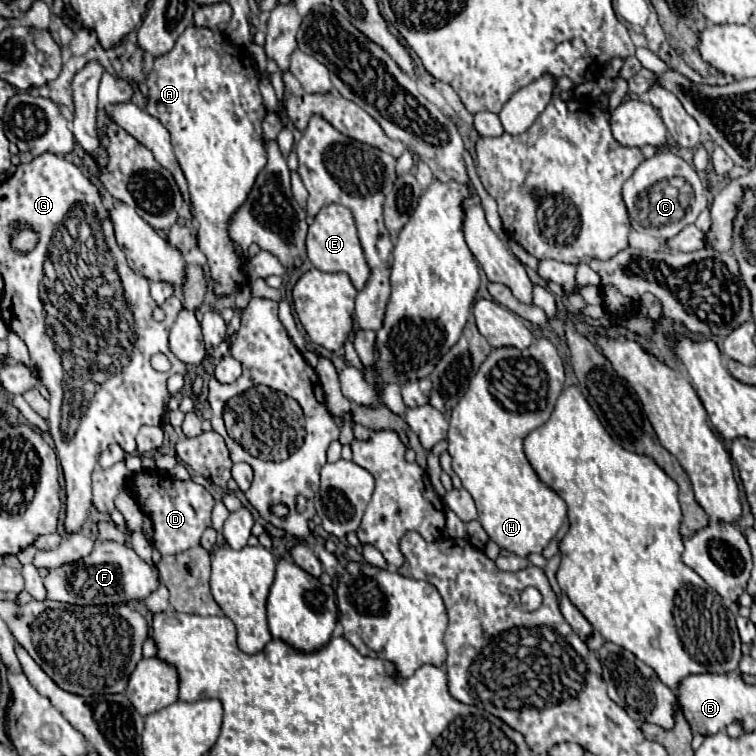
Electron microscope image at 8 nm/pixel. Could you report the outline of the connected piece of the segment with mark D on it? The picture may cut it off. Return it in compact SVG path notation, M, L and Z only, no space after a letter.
M144 472L132 476L128 488L130 486L134 486L134 498L138 500L142 512L148 514L154 522L154 546L162 556L176 554L200 544L202 532L210 526L210 512L214 506L214 498L200 484L194 484L192 480L178 482L158 472Z

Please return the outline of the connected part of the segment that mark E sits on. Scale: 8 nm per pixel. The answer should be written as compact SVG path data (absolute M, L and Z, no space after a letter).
M330 204L318 212L314 222L310 224L308 236L306 236L306 250L308 260L320 270L320 272L346 272L354 284L356 290L362 290L370 280L370 266L366 262L364 250L360 246L358 230L352 212L346 206Z

